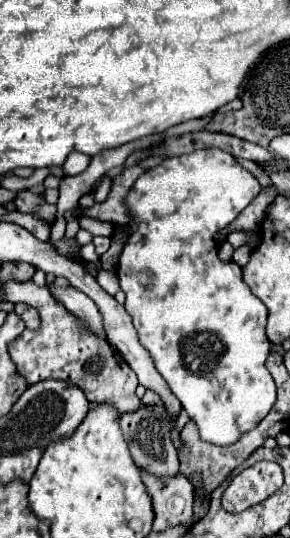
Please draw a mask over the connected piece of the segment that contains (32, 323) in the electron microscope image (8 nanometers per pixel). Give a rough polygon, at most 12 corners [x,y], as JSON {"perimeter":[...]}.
{"perimeter":[[20,303],[16,313],[28,329],[40,325],[40,315],[34,307]]}

